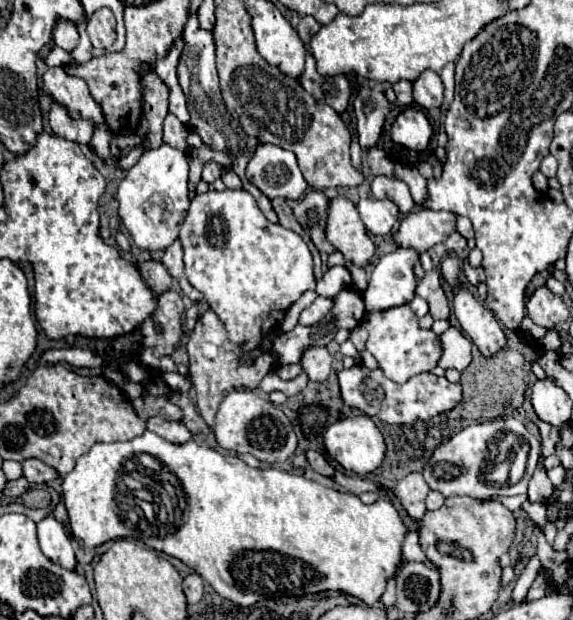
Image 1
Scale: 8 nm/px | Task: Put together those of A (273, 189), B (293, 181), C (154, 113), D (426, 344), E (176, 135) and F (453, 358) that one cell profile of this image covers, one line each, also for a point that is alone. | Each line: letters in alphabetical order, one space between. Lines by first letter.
A B
C
D
E
F

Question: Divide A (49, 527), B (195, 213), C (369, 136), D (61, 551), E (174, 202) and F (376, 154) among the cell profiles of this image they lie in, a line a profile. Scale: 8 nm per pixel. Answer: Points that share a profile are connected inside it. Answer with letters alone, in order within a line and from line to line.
A D
B
C
E
F

